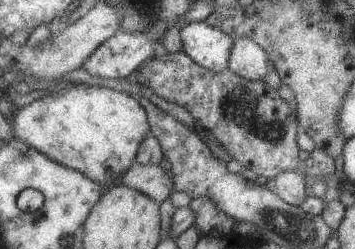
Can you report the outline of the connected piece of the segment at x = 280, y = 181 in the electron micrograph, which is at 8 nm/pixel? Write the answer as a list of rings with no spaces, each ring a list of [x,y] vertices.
[[[282,172],[265,184],[280,200],[286,204],[301,208],[306,200],[306,177],[300,172]]]

